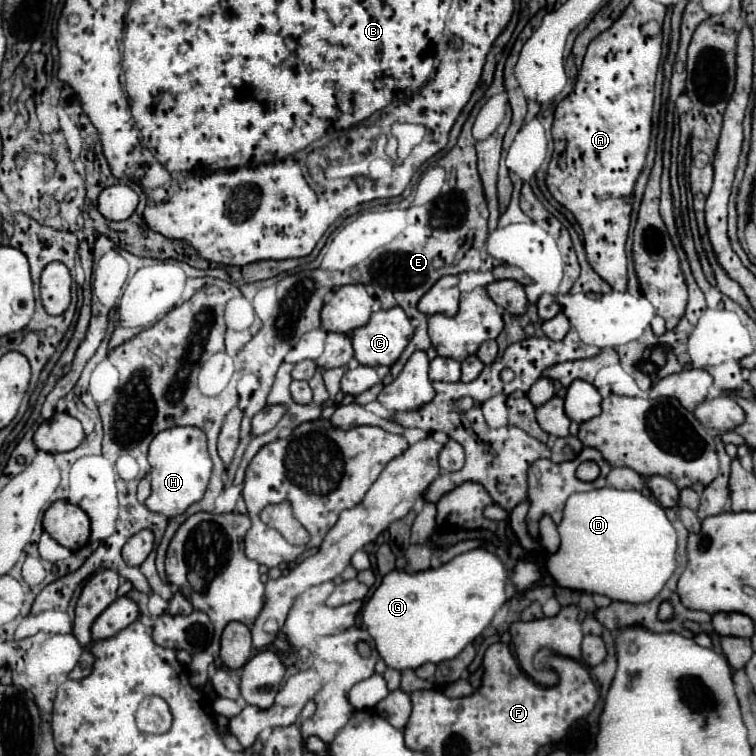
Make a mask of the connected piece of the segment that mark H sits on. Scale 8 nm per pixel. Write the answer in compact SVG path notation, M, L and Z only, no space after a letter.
M182 426L158 432L150 444L148 462L152 466L150 470L152 494L146 500L150 512L172 518L186 512L192 504L202 500L212 472L212 460L206 450L206 436L200 428Z

